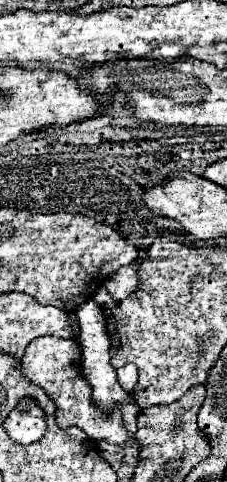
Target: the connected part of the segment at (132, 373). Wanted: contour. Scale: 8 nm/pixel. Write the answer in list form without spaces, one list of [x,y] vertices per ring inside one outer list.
[[[124,364],[122,368],[116,370],[116,378],[118,378],[118,384],[122,386],[122,390],[130,394],[138,382],[138,370],[134,364]]]

